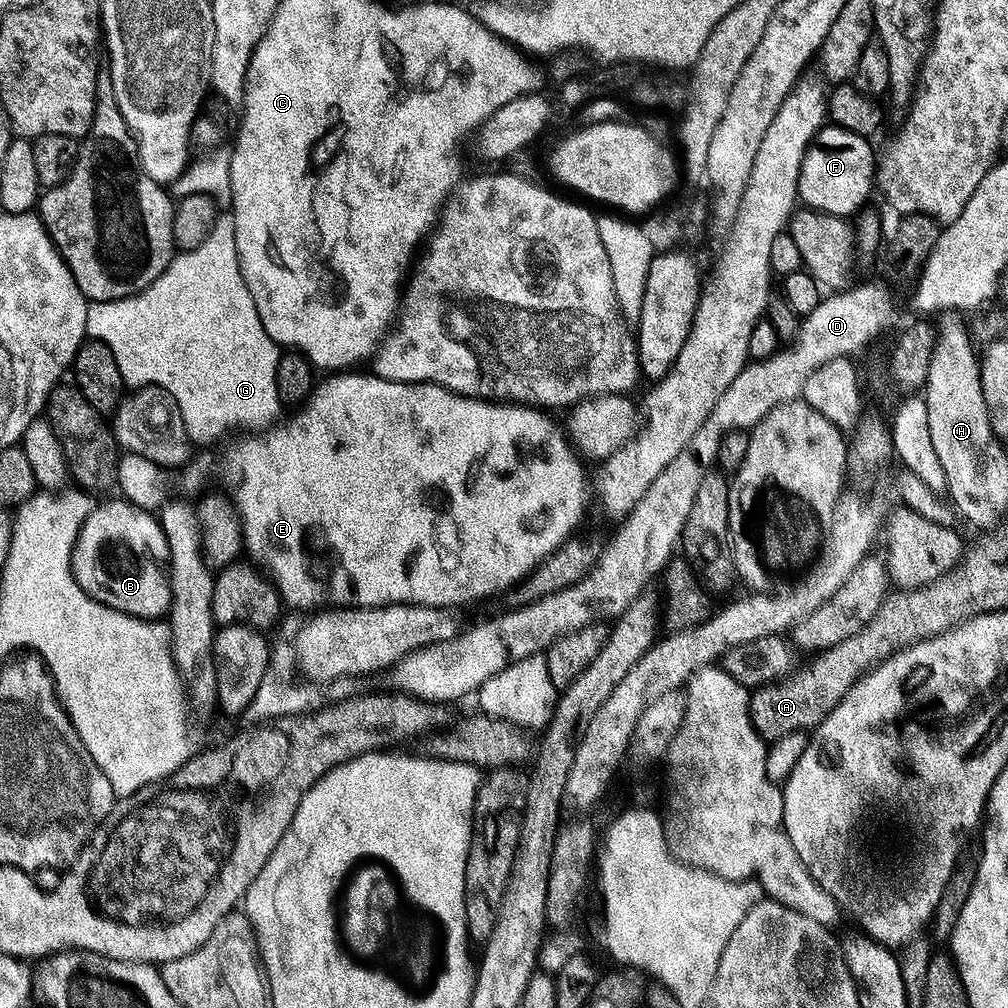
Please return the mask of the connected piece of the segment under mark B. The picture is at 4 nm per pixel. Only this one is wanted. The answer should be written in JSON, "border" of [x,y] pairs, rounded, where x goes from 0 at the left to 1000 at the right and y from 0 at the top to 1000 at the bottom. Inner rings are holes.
{"border":[[[122,494],[116,496],[107,496],[104,500],[96,499],[92,503],[89,511],[81,518],[79,529],[75,535],[75,540],[71,544],[71,568],[77,577],[77,581],[81,581],[81,585],[85,585],[85,589],[89,593],[93,593],[97,597],[101,597],[105,601],[109,601],[118,607],[124,607],[130,611],[135,611],[139,615],[158,615],[168,606],[170,601],[170,577],[168,575],[168,564],[165,561],[168,559],[167,542],[165,530],[162,529],[162,522],[158,515],[148,505],[139,504],[135,500],[128,500]]]}

